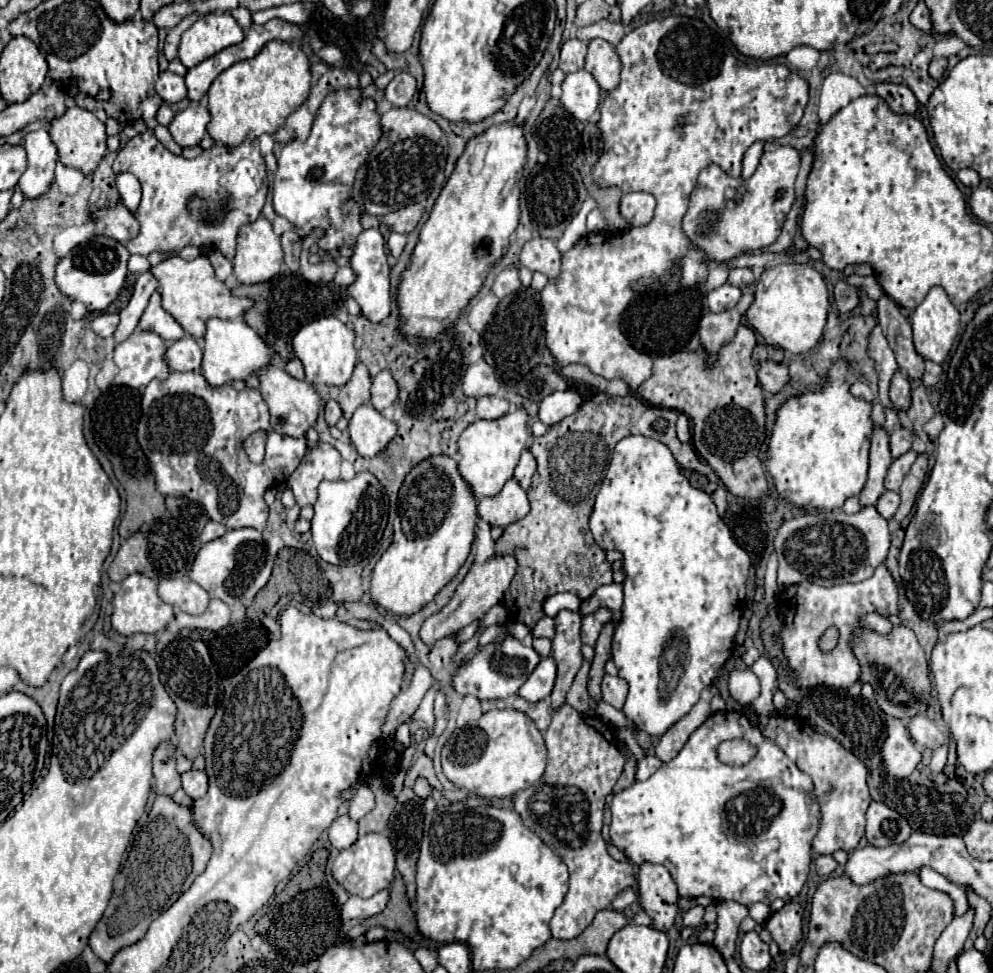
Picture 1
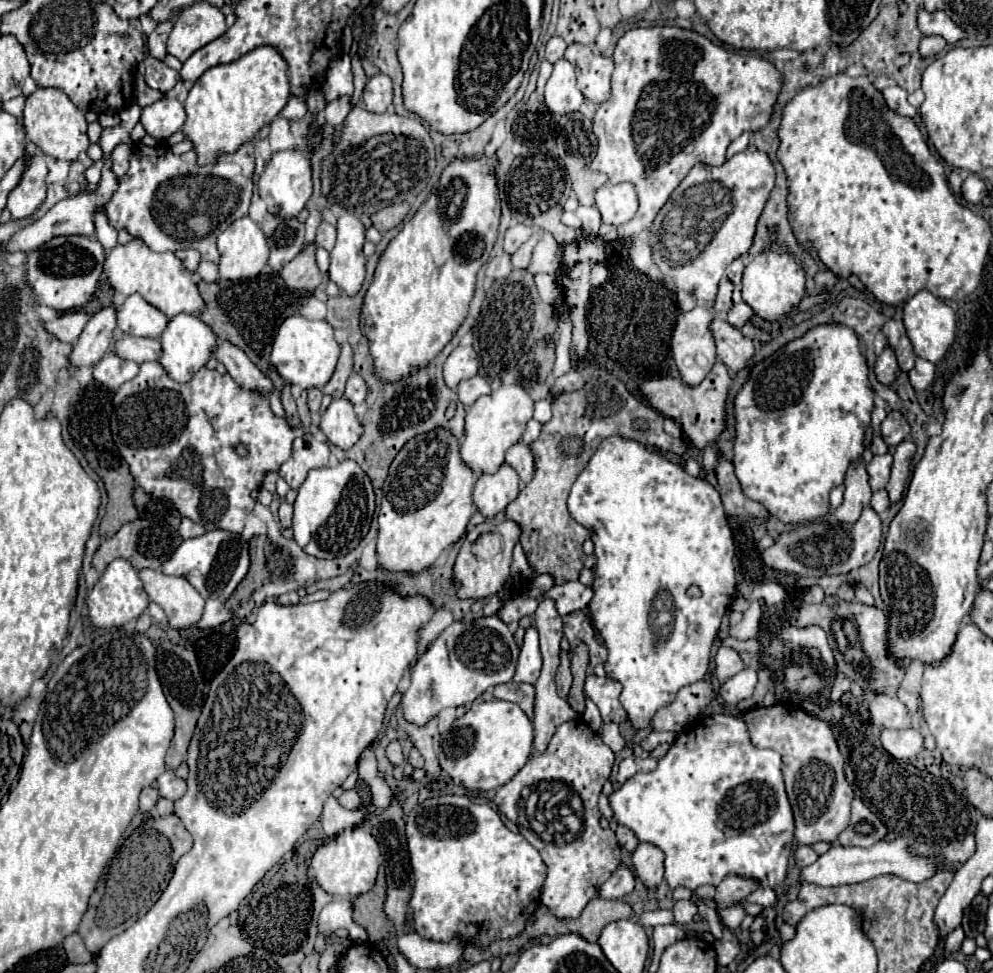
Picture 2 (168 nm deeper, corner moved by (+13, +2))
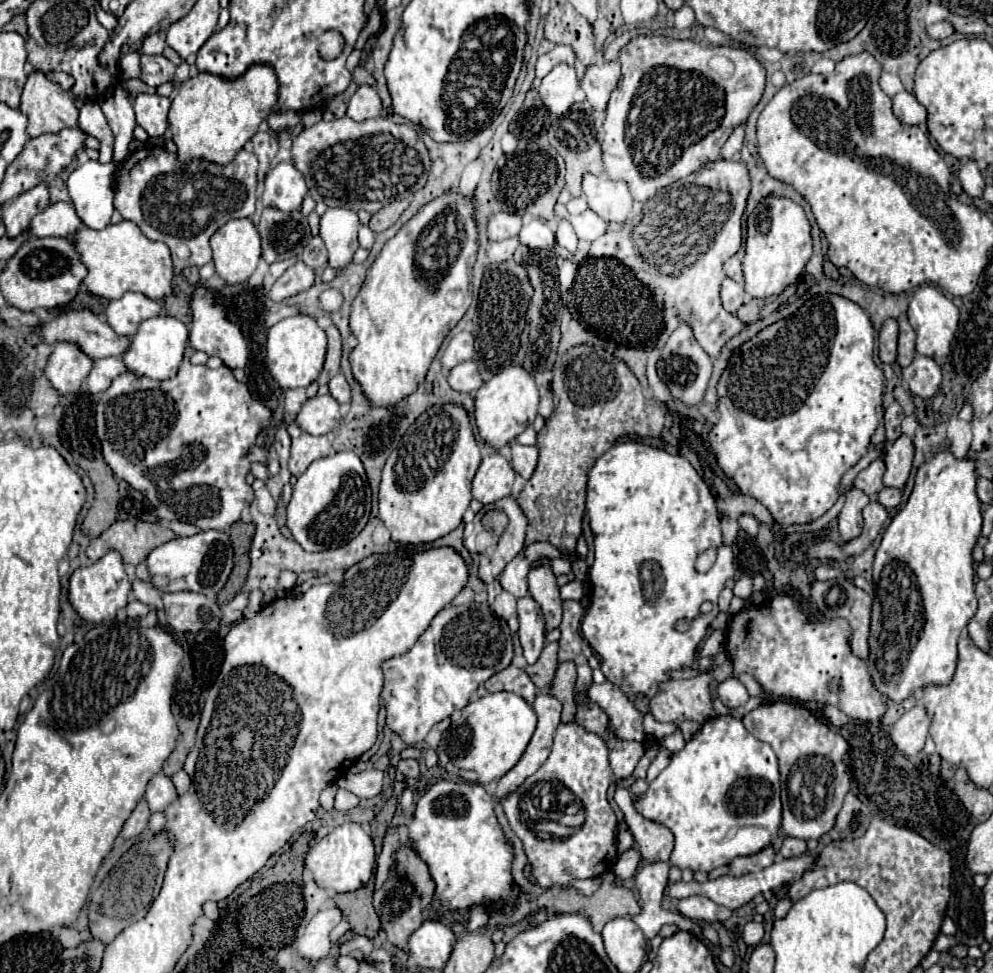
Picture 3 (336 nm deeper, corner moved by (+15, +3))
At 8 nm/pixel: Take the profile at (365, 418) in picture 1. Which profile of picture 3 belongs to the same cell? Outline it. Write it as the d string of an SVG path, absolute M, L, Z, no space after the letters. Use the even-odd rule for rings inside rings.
M331 394L309 398L297 414L297 424L313 436L337 430L341 426L341 420L339 402L333 402Z

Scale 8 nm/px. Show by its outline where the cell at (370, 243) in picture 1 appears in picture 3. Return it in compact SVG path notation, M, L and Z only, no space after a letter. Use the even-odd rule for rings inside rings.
M329 208L321 216L321 238L329 250L329 266L341 270L351 264L355 250L359 248L357 230L361 222L355 212L345 208Z

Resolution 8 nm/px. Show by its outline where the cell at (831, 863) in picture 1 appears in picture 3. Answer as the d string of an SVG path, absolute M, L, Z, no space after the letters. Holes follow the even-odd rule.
M785 838L783 846L781 846L781 856L783 858L793 858L793 856L801 856L807 852L807 844L805 840L797 840L797 838Z

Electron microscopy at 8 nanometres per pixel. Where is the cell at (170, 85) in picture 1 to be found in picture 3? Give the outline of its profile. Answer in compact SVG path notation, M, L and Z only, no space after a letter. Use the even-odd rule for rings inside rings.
M141 54L141 80L151 88L157 88L165 82L171 82L175 76L175 64L165 56L147 56Z

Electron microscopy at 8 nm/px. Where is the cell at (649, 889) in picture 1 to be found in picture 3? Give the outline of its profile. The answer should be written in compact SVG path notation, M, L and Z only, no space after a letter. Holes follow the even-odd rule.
M617 786L615 790L615 802L625 814L625 820L635 836L635 844L639 848L641 860L651 864L651 862L669 862L669 854L673 850L673 836L667 828L661 824L655 824L641 814L635 812L633 802L631 802L631 792L625 786Z

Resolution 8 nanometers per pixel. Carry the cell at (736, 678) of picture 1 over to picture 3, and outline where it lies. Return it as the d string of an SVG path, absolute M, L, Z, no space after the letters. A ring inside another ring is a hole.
M729 678L729 680L721 682L719 688L717 688L717 694L719 694L719 698L723 700L723 704L729 706L729 708L743 706L743 704L749 700L747 688L745 688L737 678Z

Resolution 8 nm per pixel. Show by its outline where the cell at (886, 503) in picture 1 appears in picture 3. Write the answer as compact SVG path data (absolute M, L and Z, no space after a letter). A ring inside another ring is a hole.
M883 488L877 494L877 502L881 502L881 506L885 506L887 510L895 508L901 502L901 490L899 488Z

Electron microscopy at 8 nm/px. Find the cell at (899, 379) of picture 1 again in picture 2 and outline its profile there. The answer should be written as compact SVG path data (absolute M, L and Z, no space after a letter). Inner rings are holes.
M887 345L883 349L883 353L877 357L877 363L875 363L875 375L881 383L895 383L895 377L897 377L897 357L893 353L893 349Z

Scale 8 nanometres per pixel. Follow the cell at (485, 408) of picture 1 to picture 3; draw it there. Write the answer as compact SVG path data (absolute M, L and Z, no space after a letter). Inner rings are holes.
M469 360L469 362L455 366L449 372L449 384L453 390L467 392L467 394L473 394L475 390L479 390L483 386L483 380L481 380L481 374L477 370L477 364Z

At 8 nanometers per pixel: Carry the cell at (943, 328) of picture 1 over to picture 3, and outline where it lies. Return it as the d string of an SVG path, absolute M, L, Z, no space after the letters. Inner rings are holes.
M923 284L923 286L919 286L919 290L913 294L913 298L909 302L907 318L917 334L917 354L929 356L937 362L950 354L950 344L957 332L957 324L959 324L959 308L951 302L951 298L947 298L935 286Z

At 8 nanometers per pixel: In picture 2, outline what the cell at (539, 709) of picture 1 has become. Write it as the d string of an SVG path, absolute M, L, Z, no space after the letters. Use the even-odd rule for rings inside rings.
M515 681L501 683L501 685L495 685L493 695L497 699L517 703L525 711L525 715L529 719L533 717L533 701L535 701L535 687L533 685L529 685L529 683L515 683Z

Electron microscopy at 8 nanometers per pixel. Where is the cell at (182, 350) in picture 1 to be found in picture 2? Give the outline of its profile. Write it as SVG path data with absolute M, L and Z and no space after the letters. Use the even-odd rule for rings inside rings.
M119 333L119 337L115 337L115 341L113 341L113 351L121 359L131 359L135 363L157 361L159 359L159 341Z

